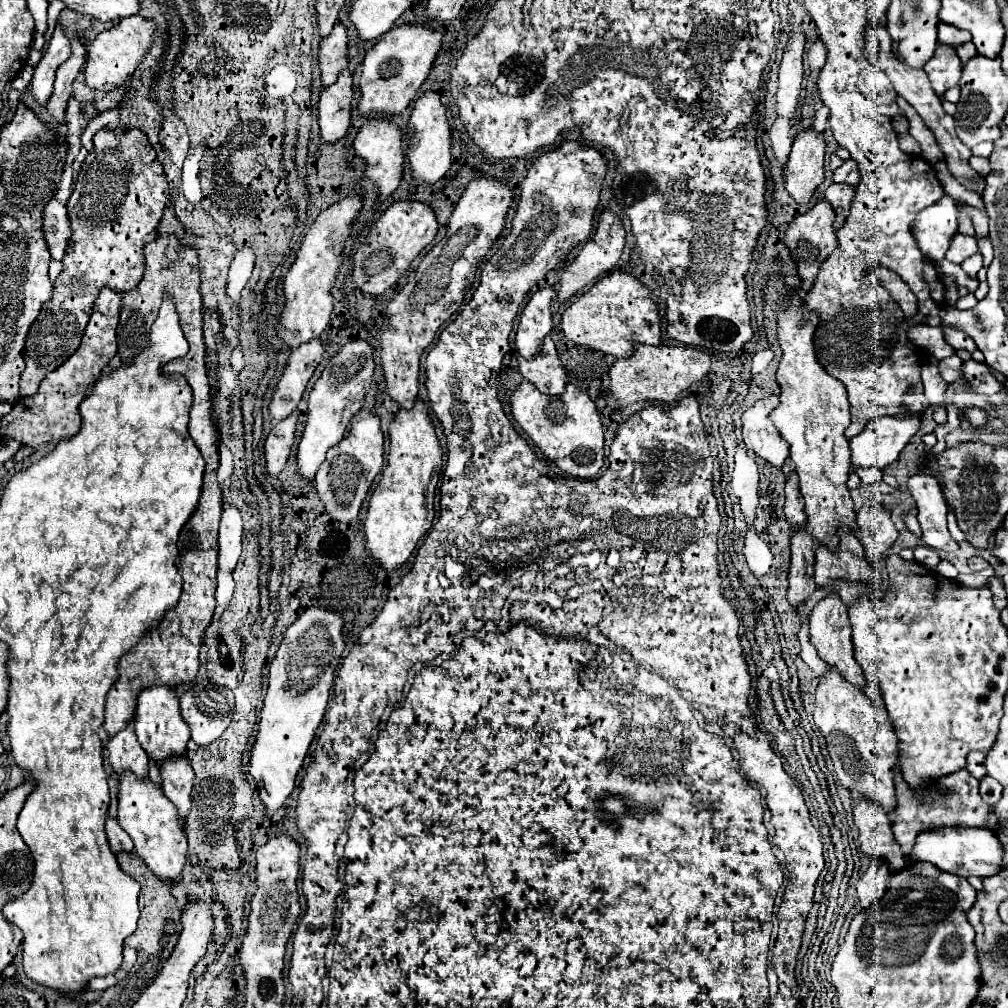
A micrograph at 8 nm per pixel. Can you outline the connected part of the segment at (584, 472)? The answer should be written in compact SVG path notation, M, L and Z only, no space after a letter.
M522 381L510 397L510 413L522 431L560 467L560 471L578 479L594 479L598 475L604 465L604 431L602 419L588 393L566 383L566 391L552 397L540 393L530 381Z

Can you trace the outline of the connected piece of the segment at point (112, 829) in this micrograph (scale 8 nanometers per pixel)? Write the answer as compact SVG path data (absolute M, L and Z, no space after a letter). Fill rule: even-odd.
M114 817L106 819L106 837L108 837L110 849L114 853L118 853L118 851L132 851L134 849L134 843L132 843L130 835L118 825L118 821Z

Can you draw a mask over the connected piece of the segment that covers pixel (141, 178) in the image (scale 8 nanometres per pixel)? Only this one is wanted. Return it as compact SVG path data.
M104 127L94 135L94 151L86 155L82 169L74 183L74 193L68 201L68 217L74 229L72 247L68 247L68 253L62 261L64 269L54 283L52 299L44 303L40 317L34 321L26 337L26 349L24 349L26 371L22 373L22 379L20 379L22 397L34 395L42 379L50 371L58 369L78 349L82 333L92 313L92 305L102 287L110 287L116 293L124 293L124 291L134 289L140 283L144 275L144 245L154 233L154 229L158 227L158 221L162 219L168 193L170 189L168 189L164 169L160 161L156 159L156 151L152 149L144 131L128 129L122 133L114 133L112 129Z

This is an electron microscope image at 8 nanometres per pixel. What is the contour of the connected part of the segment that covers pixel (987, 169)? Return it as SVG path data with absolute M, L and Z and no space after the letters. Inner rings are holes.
M977 156L972 157L974 158L970 158L969 163L973 169L980 173L980 175L985 177L992 171L987 158L980 158Z

